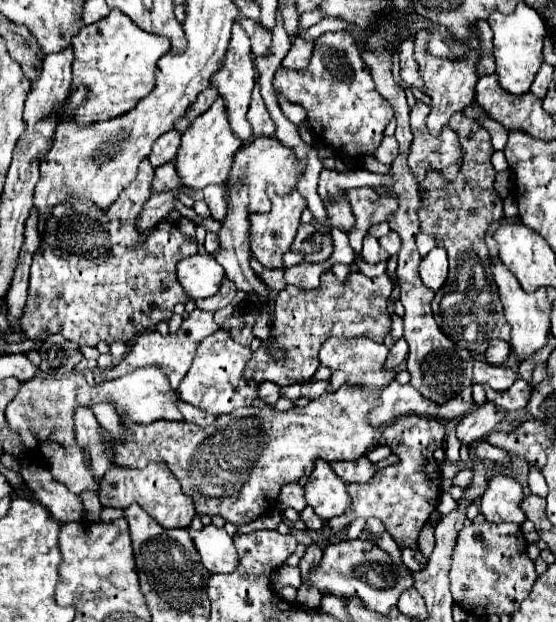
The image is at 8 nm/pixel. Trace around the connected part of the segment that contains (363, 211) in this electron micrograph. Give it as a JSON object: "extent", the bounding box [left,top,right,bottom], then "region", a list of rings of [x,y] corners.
{"extent":[346,188,398,254],"region":[[[352,188],[346,194],[352,206],[352,214],[356,218],[356,224],[352,232],[348,232],[348,238],[350,238],[352,250],[360,254],[362,238],[368,234],[368,228],[372,224],[388,220],[396,212],[398,202],[394,196],[388,196],[388,198],[378,196],[372,188]]]}

